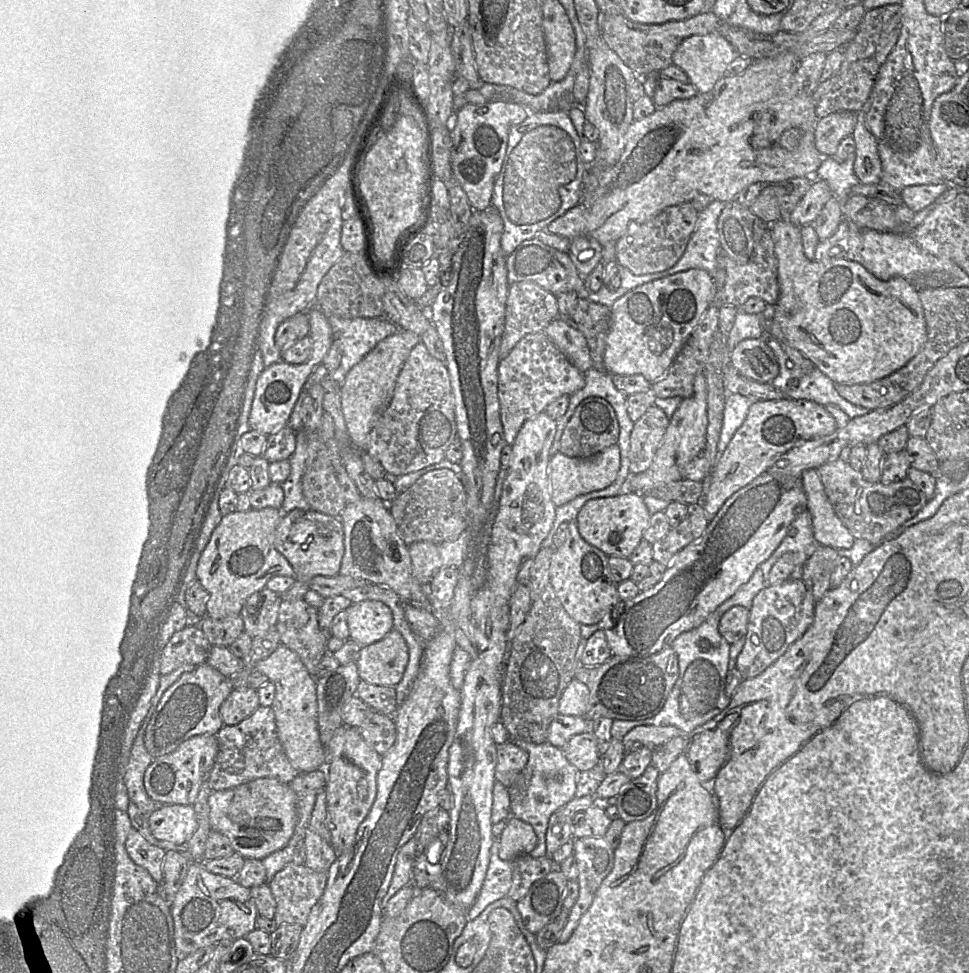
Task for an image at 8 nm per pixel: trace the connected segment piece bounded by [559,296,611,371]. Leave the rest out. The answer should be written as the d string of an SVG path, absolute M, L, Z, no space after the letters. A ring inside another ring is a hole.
M580 297L572 312L559 316L569 326L580 331L588 344L593 368L605 371L604 352L611 327L611 310L607 306Z

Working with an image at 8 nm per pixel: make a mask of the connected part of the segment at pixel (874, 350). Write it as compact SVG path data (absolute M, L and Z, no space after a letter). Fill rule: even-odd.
M785 217L770 225L772 239L775 245L775 255L778 262L778 285L779 297L774 307L772 320L776 322L785 337L788 345L808 358L823 374L829 377L837 385L867 384L885 378L904 367L927 341L927 327L924 316L924 309L919 299L918 290L915 285L904 277L896 276L888 281L882 281L871 274L860 263L846 258L835 260L829 263L809 260L803 250L800 228Z

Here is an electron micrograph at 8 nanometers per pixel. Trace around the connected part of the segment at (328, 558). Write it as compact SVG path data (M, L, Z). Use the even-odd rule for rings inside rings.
M294 509L283 513L274 536L275 548L292 565L296 578L280 600L303 599L309 590L308 582L314 576L336 576L339 574L345 552L344 531L339 517L314 510Z

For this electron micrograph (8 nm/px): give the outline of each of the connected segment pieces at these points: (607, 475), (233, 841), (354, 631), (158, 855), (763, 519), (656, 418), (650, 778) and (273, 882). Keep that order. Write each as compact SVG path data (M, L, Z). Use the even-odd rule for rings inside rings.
M612 445L591 458L569 457L558 451L551 456L548 468L551 499L555 506L558 507L577 496L603 490L614 482L619 469L620 450L618 445Z
M257 778L234 788L214 790L208 804L211 829L226 836L234 852L245 859L263 860L284 848L295 831L297 795L289 784L274 778Z
M364 600L347 609L349 639L360 647L373 644L393 630L392 610L383 602Z
M134 828L126 840L126 850L131 859L139 866L145 868L155 882L163 882L163 864L166 852L147 842Z
M765 472L755 478L751 483L739 489L732 496L730 496L717 514L708 523L708 526L701 537L684 547L678 552L672 563L667 567L662 578L652 588L639 592L633 598L627 600L620 600L610 612L608 612L601 622L599 628L603 629L611 654L615 656L628 657L648 657L655 654L662 649L671 646L673 640L683 632L689 631L698 627L706 618L723 602L729 599L734 593L745 583L749 581L754 571L766 561L786 536L791 523L804 510L807 510L807 496L805 494L801 478L792 477L788 475Z
M655 405L635 422L630 434L630 475L641 473L651 465L669 422L663 410Z
M649 765L639 777L621 788L615 799L619 817L625 822L647 818L657 804L657 784L660 773Z
M292 861L286 864L268 883L277 904L274 917L277 925L289 923L305 926L312 907L325 890L326 883L327 872L317 872L305 864L298 865Z

